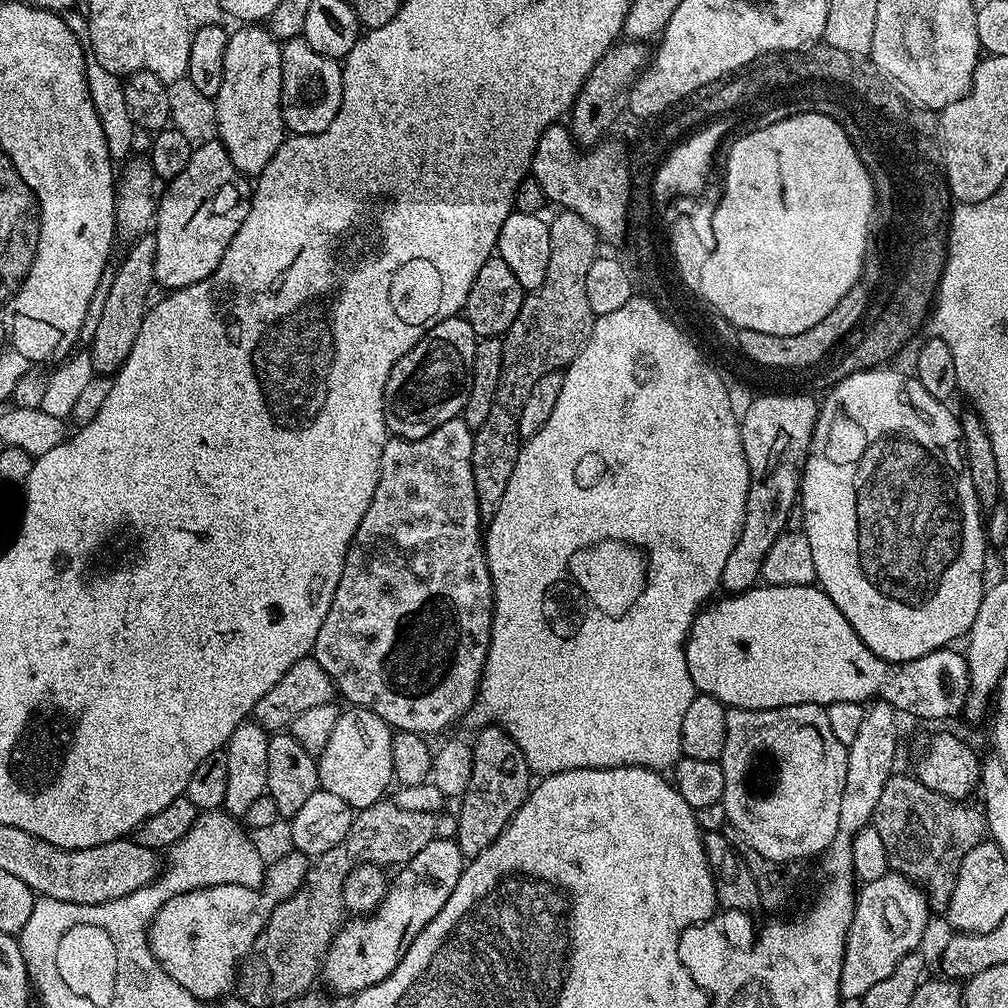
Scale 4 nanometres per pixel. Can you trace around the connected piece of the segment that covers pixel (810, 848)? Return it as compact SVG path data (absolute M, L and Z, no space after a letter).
M789 704L785 708L728 708L726 718L726 742L724 754L720 760L722 770L728 779L726 803L723 805L728 820L744 835L743 839L758 854L762 854L771 860L792 862L788 860L804 860L807 856L819 857L827 852L828 847L834 842L840 827L838 818L842 814L842 794L846 786L846 762L848 761L848 749L842 742L838 742L834 730L830 730L830 718L827 711L819 704Z

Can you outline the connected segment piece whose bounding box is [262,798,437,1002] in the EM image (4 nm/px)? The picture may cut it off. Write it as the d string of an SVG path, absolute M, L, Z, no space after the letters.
M385 798L377 804L372 804L369 808L361 808L355 813L350 830L338 846L326 850L326 854L315 857L311 861L308 873L305 876L304 884L292 896L286 898L268 918L268 923L264 926L262 933L262 957L266 965L269 966L270 978L272 979L271 999L287 1002L298 998L303 992L309 991L312 984L322 972L324 956L328 953L328 948L332 944L332 939L339 932L341 924L346 919L346 909L342 898L342 888L350 870L354 870L359 864L379 864L389 866L403 866L407 864L422 846L426 846L432 840L437 839L435 832L436 816L430 812L419 812L418 810L402 810L391 799Z

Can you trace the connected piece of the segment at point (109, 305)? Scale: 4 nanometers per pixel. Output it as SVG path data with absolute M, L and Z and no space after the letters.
M152 234L139 236L127 245L128 253L120 260L116 273L107 281L108 293L104 296L104 305L100 308L100 317L96 320L96 329L92 332L92 366L97 373L115 374L126 362L130 350L134 346L134 338L138 338L138 330L142 330L144 316L148 313L150 299L148 295L154 289L154 254L156 253L156 237Z

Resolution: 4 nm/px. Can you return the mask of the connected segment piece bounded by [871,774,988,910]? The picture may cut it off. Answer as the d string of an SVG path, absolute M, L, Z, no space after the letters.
M894 774L886 782L882 790L882 798L878 798L878 806L871 823L878 830L882 842L886 846L886 858L891 871L904 876L912 883L920 885L924 890L928 903L933 909L947 909L950 894L954 894L954 882L958 878L958 870L962 866L962 858L974 850L988 836L988 826L983 807L972 805L972 802L951 800L938 794L930 786L922 786L915 775L900 776Z

